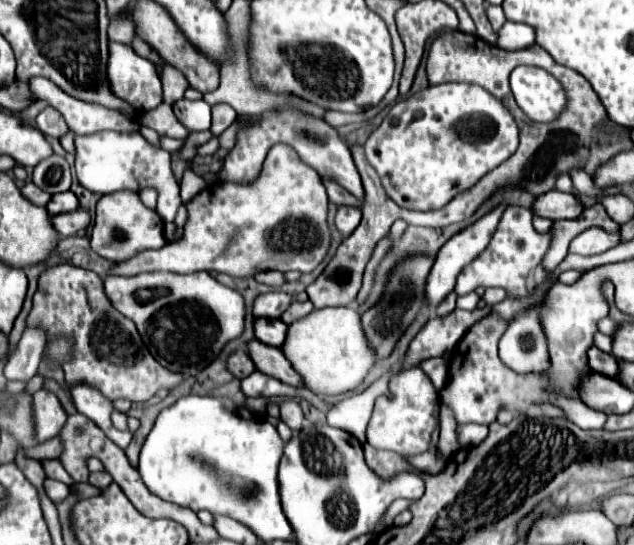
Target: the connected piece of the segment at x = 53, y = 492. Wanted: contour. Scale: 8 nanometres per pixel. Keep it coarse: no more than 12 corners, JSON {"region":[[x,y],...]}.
{"region":[[45,478],[45,492],[53,502],[69,496],[69,486]]}

